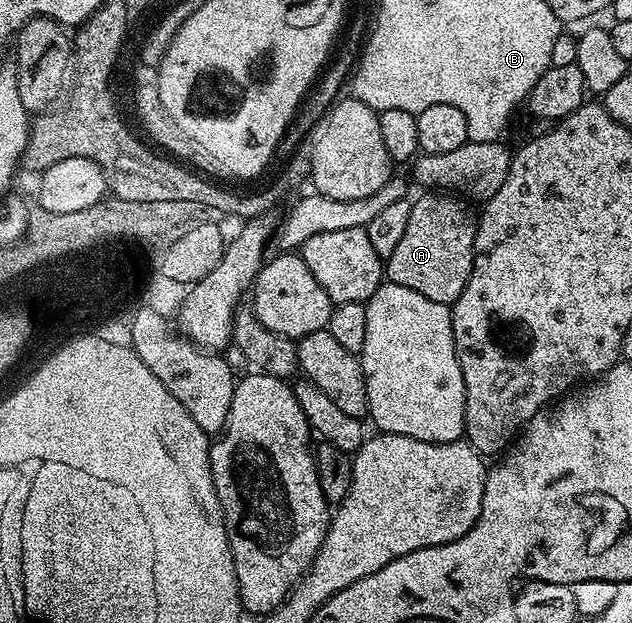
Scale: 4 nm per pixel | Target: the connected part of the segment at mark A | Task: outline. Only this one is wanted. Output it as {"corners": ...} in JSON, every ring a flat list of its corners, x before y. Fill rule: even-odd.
{"corners":[[423,193,411,204,409,222,397,249,385,260,385,275,388,280,397,285,405,285,405,289,413,289,413,293,421,293,421,297,429,297,429,301,452,304,465,289,471,276,475,260,475,225,476,212,466,207,468,204,462,198,451,193]]}

